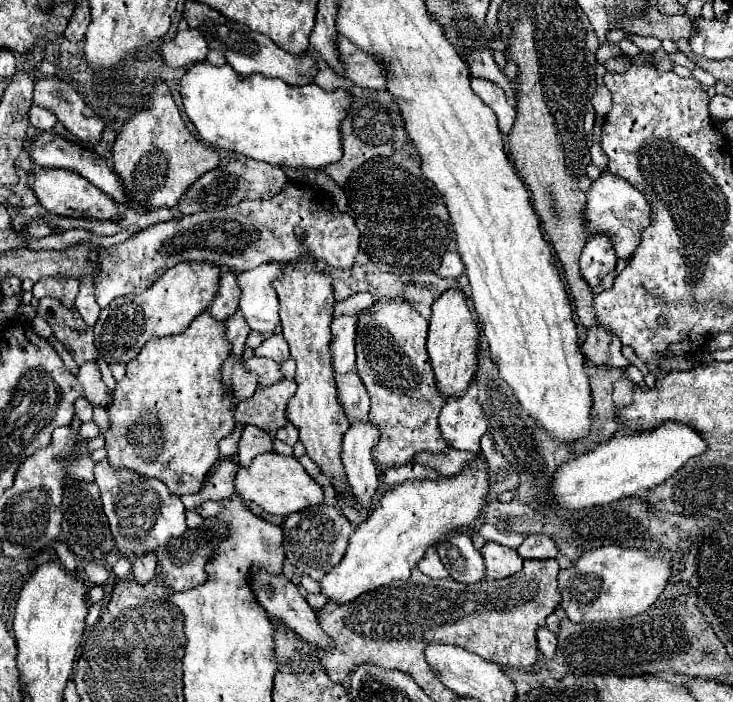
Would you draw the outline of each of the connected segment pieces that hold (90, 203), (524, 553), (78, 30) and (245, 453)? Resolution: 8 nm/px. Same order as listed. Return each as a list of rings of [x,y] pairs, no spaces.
[[[36,168],[32,172],[32,190],[38,198],[38,202],[52,214],[60,216],[72,216],[72,218],[94,218],[94,220],[116,220],[118,218],[118,206],[116,202],[92,186],[86,178],[80,178],[80,174],[64,168]]]
[[[530,534],[524,538],[524,542],[518,546],[516,550],[520,554],[520,558],[536,558],[536,560],[548,560],[548,558],[556,558],[558,548],[554,544],[552,538],[548,538],[546,534]]]
[[[80,2],[76,4],[74,8],[74,14],[64,30],[64,36],[70,40],[70,42],[78,42],[84,38],[86,34],[86,28],[90,24],[90,8],[88,8],[88,2]]]
[[[244,426],[238,442],[240,466],[248,466],[254,456],[264,452],[272,452],[272,436],[268,432],[260,432],[256,426]]]

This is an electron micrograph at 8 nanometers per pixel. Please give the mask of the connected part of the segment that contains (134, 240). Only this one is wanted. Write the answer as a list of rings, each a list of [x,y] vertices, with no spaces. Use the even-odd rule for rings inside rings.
[[[288,182],[280,194],[268,200],[244,200],[236,206],[226,206],[222,210],[204,210],[192,216],[184,216],[180,220],[168,220],[154,226],[148,226],[140,230],[136,236],[132,236],[128,242],[106,248],[102,254],[102,270],[96,280],[96,302],[106,308],[114,298],[126,296],[126,294],[138,294],[144,292],[156,278],[160,278],[162,272],[168,268],[180,264],[180,262],[208,262],[216,264],[220,268],[230,268],[236,274],[248,272],[264,262],[296,262],[304,258],[314,258],[324,262],[330,268],[352,268],[354,258],[360,248],[360,234],[354,224],[354,220],[348,214],[342,214],[334,201],[324,191],[314,186]],[[296,228],[300,228],[304,234],[298,238]]]

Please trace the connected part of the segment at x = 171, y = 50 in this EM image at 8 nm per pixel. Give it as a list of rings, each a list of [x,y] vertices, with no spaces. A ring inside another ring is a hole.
[[[196,28],[178,32],[174,40],[164,42],[160,46],[160,54],[164,62],[172,68],[180,68],[180,66],[186,68],[198,60],[206,60],[208,52],[210,52],[210,46]]]

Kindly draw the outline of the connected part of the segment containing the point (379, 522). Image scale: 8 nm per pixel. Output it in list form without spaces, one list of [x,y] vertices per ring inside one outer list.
[[[480,458],[472,470],[440,480],[408,480],[382,496],[370,516],[358,524],[348,540],[340,564],[320,580],[320,592],[328,602],[348,604],[368,590],[376,590],[394,580],[408,578],[410,570],[422,560],[428,546],[444,540],[446,534],[460,530],[476,520],[488,502],[488,472]]]

